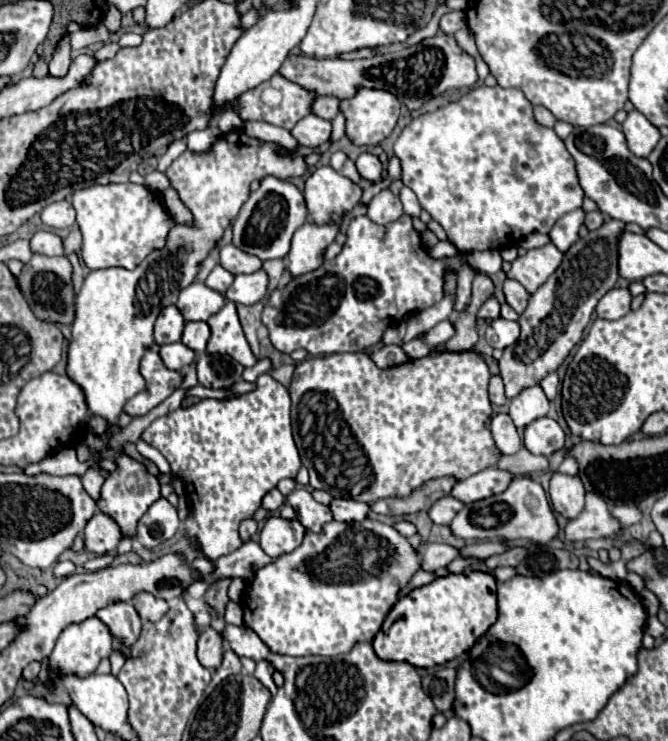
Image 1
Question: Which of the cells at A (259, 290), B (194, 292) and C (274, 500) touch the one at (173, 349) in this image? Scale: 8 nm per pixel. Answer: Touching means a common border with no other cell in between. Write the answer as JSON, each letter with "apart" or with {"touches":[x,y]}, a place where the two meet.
{"A":"apart","B":"apart","C":"apart"}

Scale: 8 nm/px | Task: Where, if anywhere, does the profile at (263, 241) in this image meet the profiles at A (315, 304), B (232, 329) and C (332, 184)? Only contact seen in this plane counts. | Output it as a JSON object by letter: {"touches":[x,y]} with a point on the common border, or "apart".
{"A":"apart","B":"apart","C":{"touches":[305,204]}}

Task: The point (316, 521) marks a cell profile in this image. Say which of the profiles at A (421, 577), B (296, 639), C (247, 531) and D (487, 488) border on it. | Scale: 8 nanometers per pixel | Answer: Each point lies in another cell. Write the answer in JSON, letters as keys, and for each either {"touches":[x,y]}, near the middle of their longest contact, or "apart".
{"A":"apart","B":{"touches":[322,528]},"C":"apart","D":"apart"}

